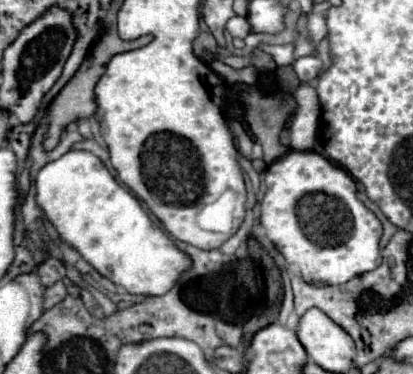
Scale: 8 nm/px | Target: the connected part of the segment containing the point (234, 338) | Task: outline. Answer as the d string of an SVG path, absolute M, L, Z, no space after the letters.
M224 321L216 323L216 333L218 337L222 337L222 341L230 347L238 347L242 341L242 327L240 325L230 325Z

